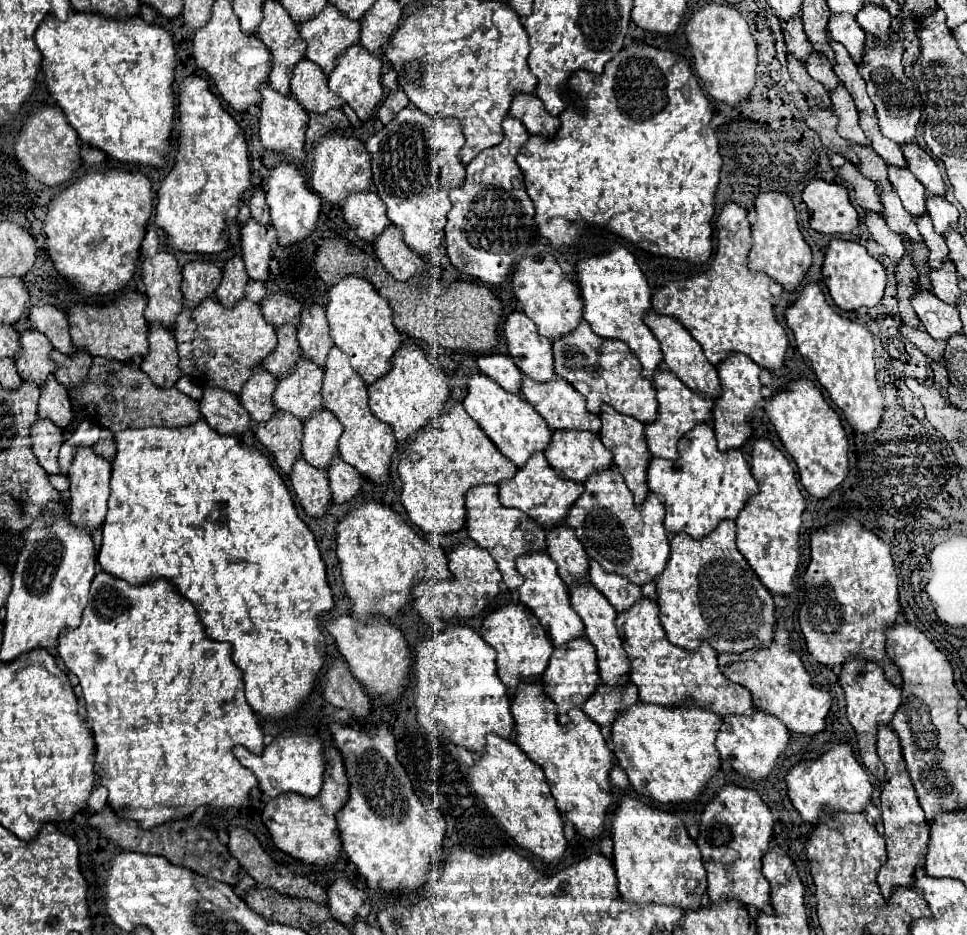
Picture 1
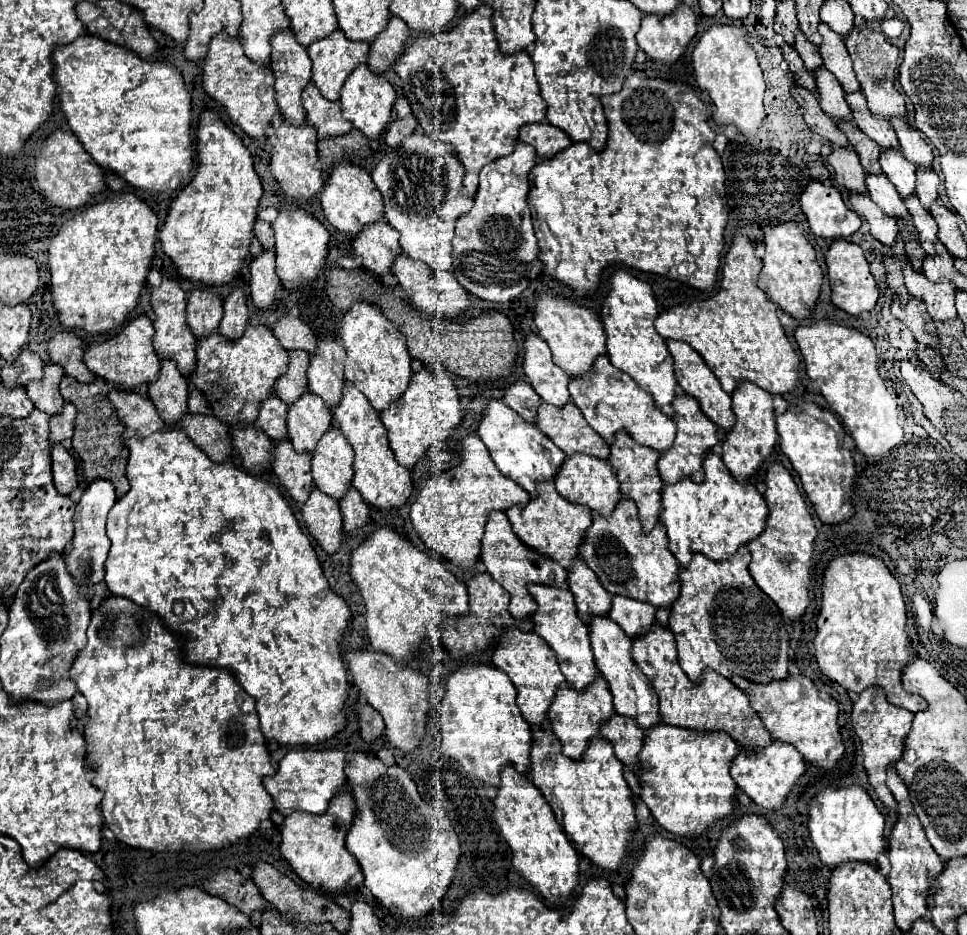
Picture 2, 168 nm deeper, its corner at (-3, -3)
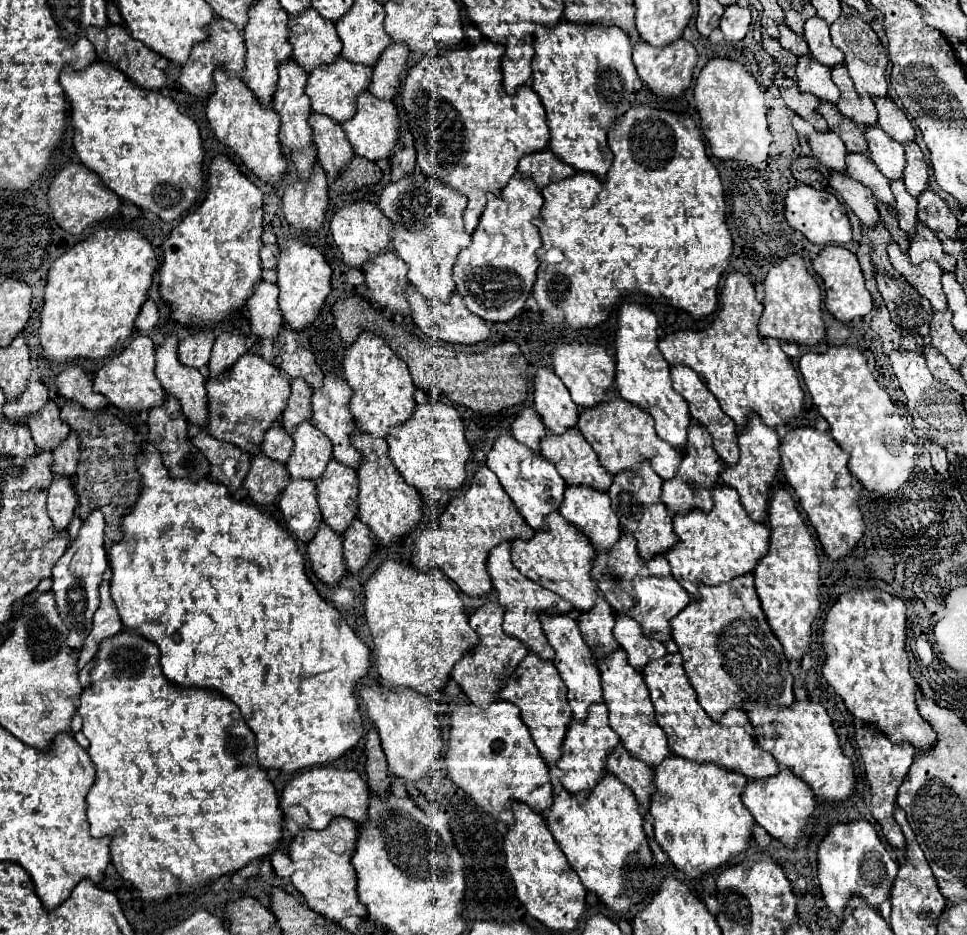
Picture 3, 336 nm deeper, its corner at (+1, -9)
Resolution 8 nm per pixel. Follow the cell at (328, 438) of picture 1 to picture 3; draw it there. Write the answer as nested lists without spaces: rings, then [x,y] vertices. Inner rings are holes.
[[[332,459],[326,467],[324,479],[316,483],[316,489],[326,525],[338,535],[344,535],[358,513],[356,471]]]

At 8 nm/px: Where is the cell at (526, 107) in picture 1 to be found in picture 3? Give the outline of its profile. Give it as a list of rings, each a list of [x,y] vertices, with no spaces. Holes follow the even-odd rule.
[[[546,149],[542,153],[530,153],[530,155],[522,157],[522,161],[518,165],[518,173],[526,179],[532,179],[536,183],[536,187],[542,191],[546,185],[568,179],[576,171],[570,165],[562,163],[552,151]]]

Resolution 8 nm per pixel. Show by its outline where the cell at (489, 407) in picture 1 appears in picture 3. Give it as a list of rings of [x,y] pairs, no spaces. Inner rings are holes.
[[[500,435],[496,439],[492,451],[488,453],[486,465],[496,473],[500,485],[510,495],[518,513],[524,517],[524,521],[534,531],[544,531],[546,529],[544,517],[552,511],[558,511],[566,491],[566,485],[558,475],[558,471],[554,469],[554,465],[550,465],[550,461],[546,461],[542,455],[534,455],[530,449],[514,441],[512,435]]]

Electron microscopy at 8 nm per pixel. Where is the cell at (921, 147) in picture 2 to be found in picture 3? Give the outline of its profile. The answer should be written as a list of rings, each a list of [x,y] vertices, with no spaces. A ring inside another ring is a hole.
[[[888,95],[886,97],[874,97],[874,105],[878,111],[878,125],[890,133],[890,137],[894,137],[894,141],[906,143],[906,141],[914,141],[914,127],[908,119],[908,115],[904,113],[904,109],[900,109]]]

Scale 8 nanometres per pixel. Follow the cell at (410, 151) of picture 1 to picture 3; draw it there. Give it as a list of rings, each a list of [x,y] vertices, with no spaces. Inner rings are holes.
[[[416,169],[410,177],[384,187],[380,205],[382,213],[394,225],[396,255],[408,265],[408,279],[426,299],[448,303],[454,293],[452,267],[458,253],[470,245],[470,235],[464,231],[466,197],[454,193],[448,185],[438,185]]]

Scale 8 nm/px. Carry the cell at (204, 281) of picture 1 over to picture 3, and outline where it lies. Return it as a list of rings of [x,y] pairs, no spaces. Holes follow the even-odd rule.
[[[196,329],[190,337],[186,337],[178,347],[178,359],[186,367],[204,369],[210,359],[210,351],[214,345],[212,329]]]

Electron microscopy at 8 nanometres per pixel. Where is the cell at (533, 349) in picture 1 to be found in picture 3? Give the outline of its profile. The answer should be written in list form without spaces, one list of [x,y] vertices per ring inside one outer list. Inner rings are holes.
[[[538,367],[536,371],[534,409],[554,435],[576,427],[580,417],[580,409],[570,401],[568,389],[550,367]]]

